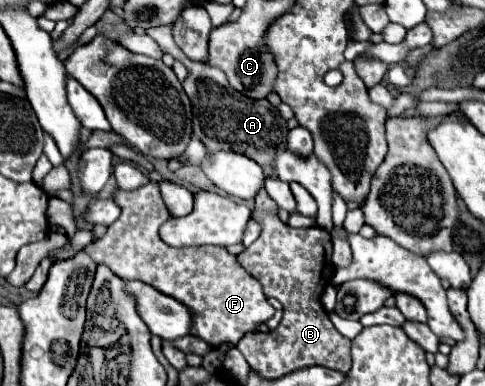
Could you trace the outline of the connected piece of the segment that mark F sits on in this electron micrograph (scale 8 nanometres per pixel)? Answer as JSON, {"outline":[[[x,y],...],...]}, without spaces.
{"outline":[[[150,182],[138,190],[126,192],[126,190],[118,190],[114,194],[114,200],[118,202],[118,206],[122,208],[120,218],[116,220],[116,224],[108,226],[108,232],[96,240],[90,242],[84,252],[88,252],[88,256],[96,262],[96,264],[106,264],[112,268],[112,272],[116,272],[120,278],[124,280],[140,280],[146,282],[150,286],[154,286],[156,290],[184,302],[188,308],[192,308],[192,320],[194,320],[194,336],[200,336],[202,340],[206,340],[212,348],[220,346],[222,342],[230,342],[232,346],[236,346],[236,342],[250,330],[256,330],[256,324],[266,322],[268,318],[272,318],[274,308],[270,306],[270,302],[266,300],[262,286],[256,278],[252,278],[238,262],[236,256],[228,254],[226,248],[222,246],[192,246],[192,248],[174,248],[168,246],[160,240],[160,220],[168,220],[168,208],[164,206],[164,200],[160,196],[158,184]]]}

